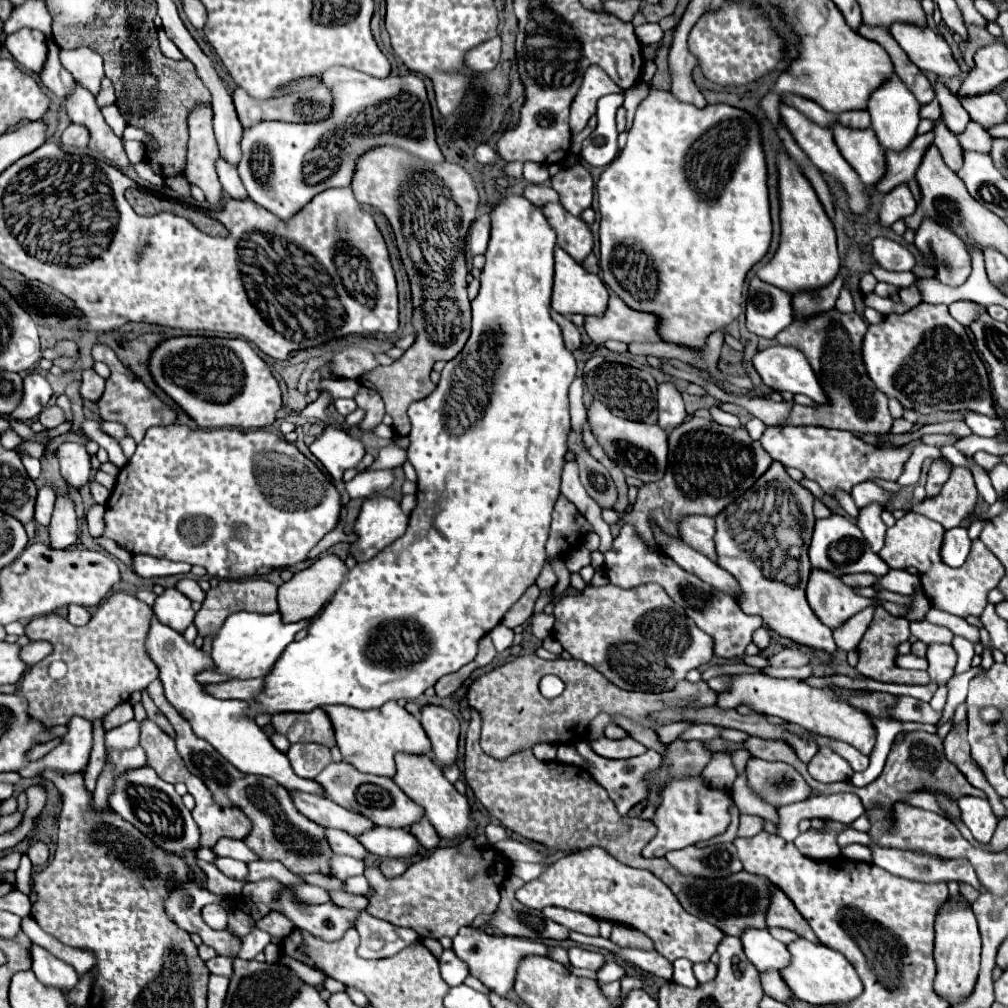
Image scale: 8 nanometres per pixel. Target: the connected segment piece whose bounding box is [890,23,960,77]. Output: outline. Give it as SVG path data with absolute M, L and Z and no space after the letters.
M896 23L890 29L892 37L906 51L910 61L922 71L932 71L938 77L956 77L960 67L952 57L948 43L936 35L930 27L920 29L920 25Z

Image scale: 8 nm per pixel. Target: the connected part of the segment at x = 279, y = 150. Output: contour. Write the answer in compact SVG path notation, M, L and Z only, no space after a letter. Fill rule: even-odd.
M332 67L322 75L322 83L334 95L334 113L326 121L304 123L304 125L282 123L282 121L264 121L264 123L256 123L256 125L244 129L242 139L240 139L242 159L238 163L238 173L248 191L248 197L254 203L258 203L260 207L266 207L280 219L290 219L314 195L318 195L330 187L348 187L352 181L356 159L360 157L360 153L364 153L376 145L396 145L430 163L444 161L444 157L436 145L426 87L418 75L404 75L404 77L390 75L386 79L376 79L376 77L364 75L356 69ZM324 145L334 149L334 157L306 157L306 153L310 153L318 147L324 147Z

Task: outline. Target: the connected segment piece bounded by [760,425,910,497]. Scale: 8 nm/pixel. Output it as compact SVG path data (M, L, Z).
M766 427L762 447L770 453L774 461L780 461L786 467L800 469L806 479L816 481L822 491L830 497L836 497L836 491L850 494L858 483L874 479L898 479L904 471L904 463L910 459L910 449L882 449L864 443L848 431L824 429L824 427Z

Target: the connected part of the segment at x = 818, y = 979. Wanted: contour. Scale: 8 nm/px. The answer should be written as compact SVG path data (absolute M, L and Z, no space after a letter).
M798 937L788 945L790 951L790 963L786 969L780 971L780 977L790 987L792 995L800 1001L812 1003L812 1005L826 1005L826 1003L848 1003L856 999L862 993L862 983L850 961L840 955L838 951L824 947L820 943L806 941Z

